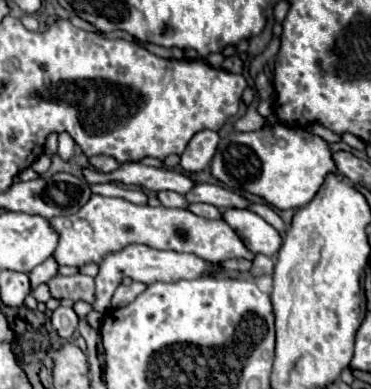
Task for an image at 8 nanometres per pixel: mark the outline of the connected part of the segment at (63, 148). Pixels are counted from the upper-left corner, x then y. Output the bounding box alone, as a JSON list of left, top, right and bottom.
[58,132,74,160]

